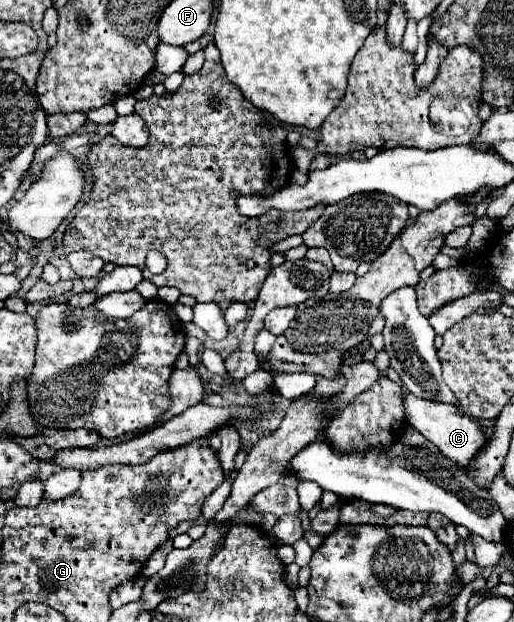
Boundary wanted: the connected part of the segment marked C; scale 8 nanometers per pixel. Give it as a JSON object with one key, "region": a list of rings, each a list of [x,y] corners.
{"region":[[[405,395],[405,415],[407,415],[407,423],[411,427],[415,427],[423,437],[427,437],[447,459],[457,463],[461,469],[471,469],[473,457],[477,457],[481,445],[485,445],[485,441],[487,441],[481,423],[477,419],[465,415],[455,405],[433,403],[433,401],[419,399],[415,395]]]}

